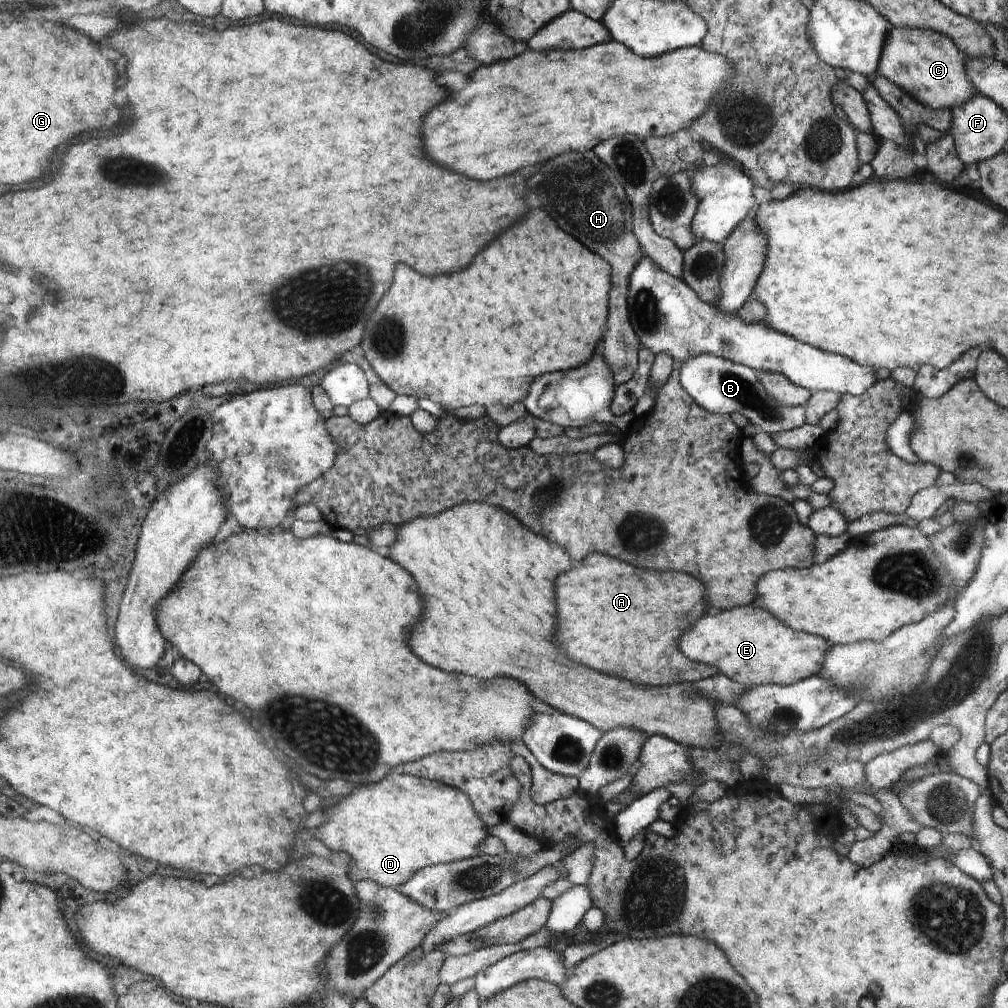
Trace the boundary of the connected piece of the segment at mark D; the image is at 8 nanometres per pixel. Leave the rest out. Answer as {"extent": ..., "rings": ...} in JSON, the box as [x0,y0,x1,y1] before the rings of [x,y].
{"extent":[316,772,490,889],"rings":[[[393,772],[389,774],[386,778],[382,779],[380,782],[372,783],[369,785],[358,786],[355,792],[346,799],[340,802],[326,804],[324,809],[328,814],[327,820],[318,828],[316,828],[317,838],[322,840],[324,844],[331,848],[332,851],[344,851],[351,856],[353,864],[351,865],[351,870],[349,871],[349,876],[354,882],[358,882],[362,879],[370,880],[375,882],[377,885],[382,885],[383,887],[390,887],[397,889],[402,887],[407,881],[413,878],[421,869],[430,867],[438,863],[453,863],[454,861],[461,861],[464,859],[472,859],[475,856],[482,854],[480,851],[480,846],[484,842],[484,838],[490,835],[490,826],[486,826],[485,822],[479,818],[477,815],[477,810],[473,807],[473,802],[471,798],[460,789],[455,789],[447,784],[442,784],[430,779],[423,779],[422,777],[417,777],[409,774],[399,774]]]}

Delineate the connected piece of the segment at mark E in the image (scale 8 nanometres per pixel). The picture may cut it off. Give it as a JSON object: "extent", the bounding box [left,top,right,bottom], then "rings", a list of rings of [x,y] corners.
{"extent":[678,603,831,687],"rings":[[[754,603],[704,615],[692,629],[679,636],[678,644],[690,660],[719,668],[720,674],[747,687],[764,684],[786,686],[818,675],[823,670],[827,651],[831,648],[827,640],[784,626],[770,611],[762,610],[760,605]]]}

